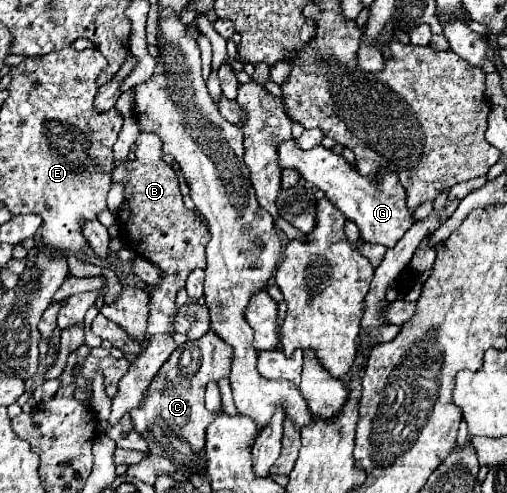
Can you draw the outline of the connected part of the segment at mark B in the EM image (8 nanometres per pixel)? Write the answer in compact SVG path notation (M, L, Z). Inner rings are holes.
M140 133L136 139L136 161L120 163L116 161L116 171L112 181L128 179L126 197L118 211L122 237L126 245L138 253L138 257L158 265L166 275L160 285L150 287L150 317L148 317L148 337L156 333L172 333L172 317L176 313L176 293L186 285L186 277L194 269L204 269L206 257L204 249L208 243L208 227L196 211L186 209L180 193L180 183L176 171L162 161L162 139L156 133Z

